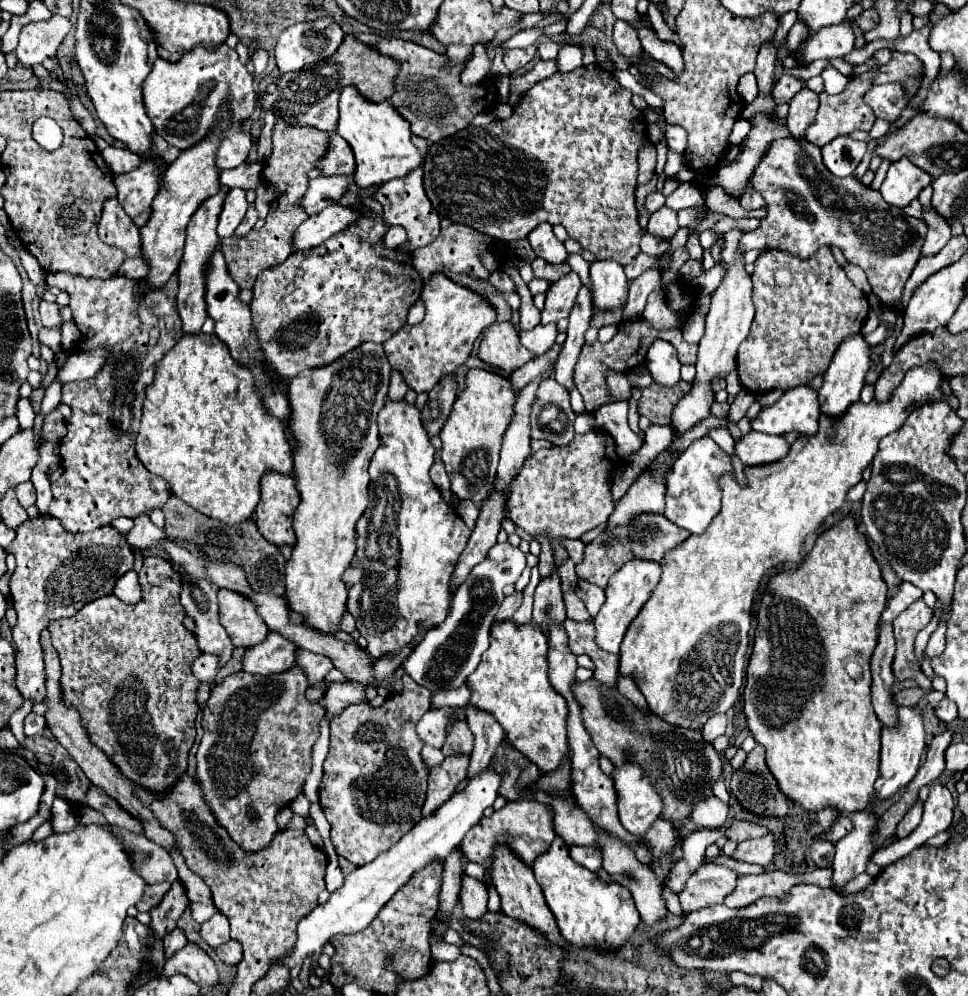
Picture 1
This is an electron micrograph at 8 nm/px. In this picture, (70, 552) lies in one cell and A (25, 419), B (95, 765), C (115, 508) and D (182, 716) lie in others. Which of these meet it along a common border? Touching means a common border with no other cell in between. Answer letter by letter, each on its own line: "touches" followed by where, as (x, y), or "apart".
A: apart
B: touches (43, 662)
C: touches (75, 532)
D: touches (79, 609)

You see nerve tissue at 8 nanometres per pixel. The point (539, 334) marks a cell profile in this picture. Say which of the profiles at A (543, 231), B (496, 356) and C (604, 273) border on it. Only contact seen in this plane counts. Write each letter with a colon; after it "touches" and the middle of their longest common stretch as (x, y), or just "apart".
A: apart
B: touches (523, 345)
C: apart

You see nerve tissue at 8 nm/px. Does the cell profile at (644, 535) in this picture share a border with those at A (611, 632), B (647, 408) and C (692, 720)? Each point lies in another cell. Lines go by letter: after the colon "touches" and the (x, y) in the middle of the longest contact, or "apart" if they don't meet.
A: touches (626, 563)
B: apart
C: touches (675, 547)

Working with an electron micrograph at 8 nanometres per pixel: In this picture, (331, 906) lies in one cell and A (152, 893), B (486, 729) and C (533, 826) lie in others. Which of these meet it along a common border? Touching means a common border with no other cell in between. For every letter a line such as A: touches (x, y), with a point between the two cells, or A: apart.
A: apart
B: touches (479, 773)
C: touches (470, 830)

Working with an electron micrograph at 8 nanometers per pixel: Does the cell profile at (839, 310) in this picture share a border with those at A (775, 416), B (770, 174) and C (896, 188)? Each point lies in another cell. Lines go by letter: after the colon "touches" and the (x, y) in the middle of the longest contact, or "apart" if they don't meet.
A: touches (795, 387)
B: touches (793, 253)
C: apart

